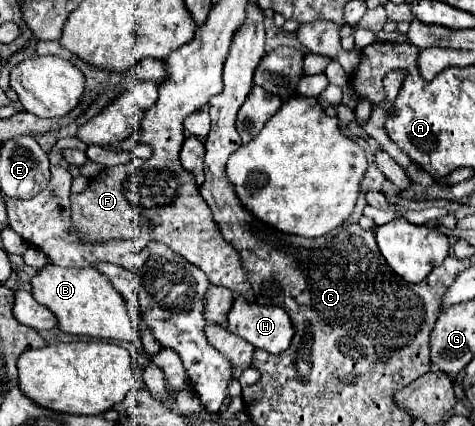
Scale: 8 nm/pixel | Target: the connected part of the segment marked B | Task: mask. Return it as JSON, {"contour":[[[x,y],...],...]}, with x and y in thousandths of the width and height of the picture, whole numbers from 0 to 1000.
{"contour":[[[99,620],[99,629],[82,634],[78,648],[65,657],[65,690],[69,700],[99,718],[124,751],[124,770],[145,784],[162,789],[192,789],[192,793],[221,793],[221,798],[251,798],[251,803],[280,803],[288,793],[288,770],[276,761],[267,737],[267,709],[259,709],[259,695],[229,671],[225,653],[213,653],[213,643],[200,629],[133,629],[116,620]]]}

